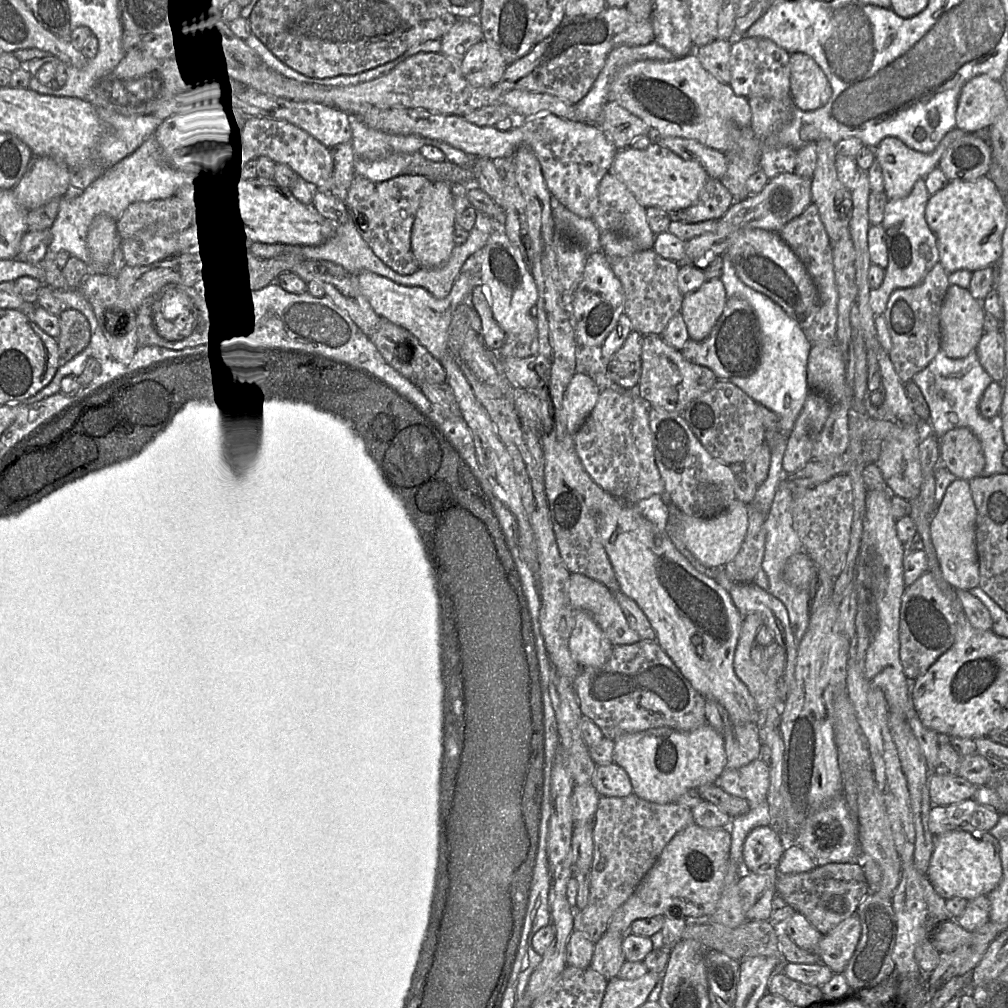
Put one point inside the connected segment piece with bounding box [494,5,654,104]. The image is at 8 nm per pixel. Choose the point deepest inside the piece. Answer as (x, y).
(565, 64)

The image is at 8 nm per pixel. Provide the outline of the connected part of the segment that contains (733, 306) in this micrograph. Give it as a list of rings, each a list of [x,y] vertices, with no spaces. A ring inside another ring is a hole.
[[[728,298],[709,336],[700,342],[689,338],[680,351],[686,360],[711,369],[719,380],[752,375],[763,356],[763,334],[754,309],[744,300]]]

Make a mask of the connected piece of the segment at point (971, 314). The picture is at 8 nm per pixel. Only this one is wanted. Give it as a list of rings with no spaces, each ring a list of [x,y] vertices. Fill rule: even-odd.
[[[949,285],[940,308],[940,350],[952,359],[964,358],[975,350],[984,333],[984,314],[981,302],[973,298],[967,288]]]

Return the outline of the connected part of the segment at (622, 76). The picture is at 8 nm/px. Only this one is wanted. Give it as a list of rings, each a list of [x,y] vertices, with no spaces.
[[[695,53],[671,61],[642,60],[621,67],[609,86],[609,101],[621,105],[643,120],[659,137],[681,137],[728,153],[732,151],[746,128],[751,128],[748,99],[736,95],[729,84],[723,84],[704,69]]]

